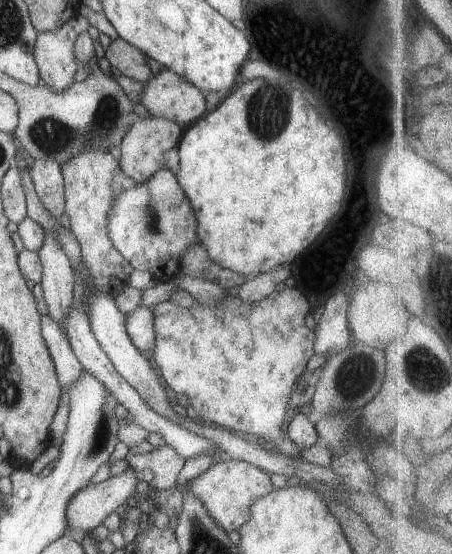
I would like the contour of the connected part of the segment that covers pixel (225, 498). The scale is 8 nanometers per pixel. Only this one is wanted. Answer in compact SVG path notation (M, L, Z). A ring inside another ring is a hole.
M225 457L218 464L212 464L203 474L187 485L187 490L196 496L208 514L220 526L239 527L250 518L250 506L273 490L270 476L264 470L248 462Z

